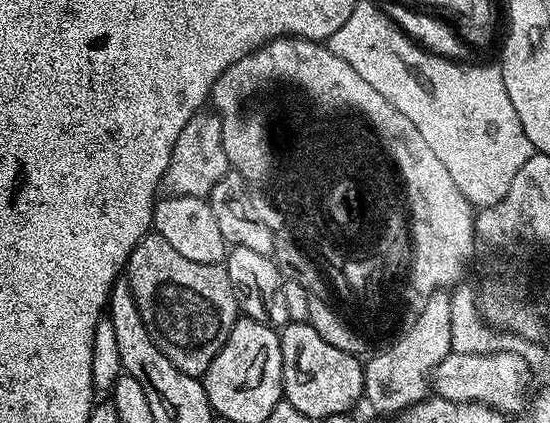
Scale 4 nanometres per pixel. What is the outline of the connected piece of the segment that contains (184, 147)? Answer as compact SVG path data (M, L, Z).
M199 112L192 120L188 120L188 124L184 124L184 132L180 132L176 148L172 148L172 160L168 160L161 184L161 189L167 195L206 198L214 185L232 169L224 150L222 119L217 113L206 113Z

